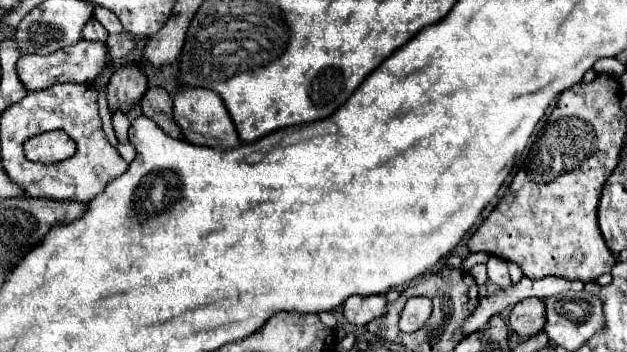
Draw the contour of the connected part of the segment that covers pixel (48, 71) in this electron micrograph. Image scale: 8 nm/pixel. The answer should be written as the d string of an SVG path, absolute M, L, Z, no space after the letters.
M80 39L76 45L70 45L68 49L60 49L52 55L24 55L18 59L16 69L18 77L24 83L26 89L48 89L54 83L92 83L96 77L102 75L102 71L110 65L110 53L108 47L100 41L86 41Z

